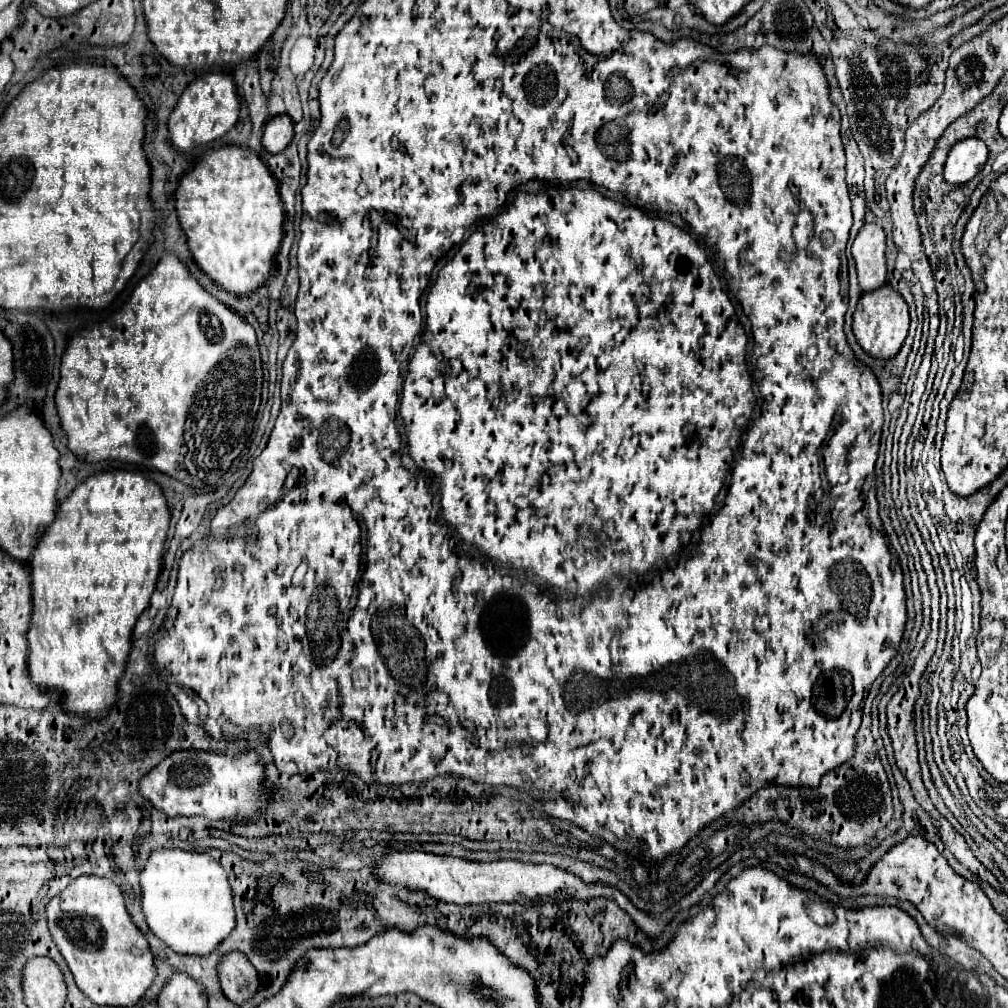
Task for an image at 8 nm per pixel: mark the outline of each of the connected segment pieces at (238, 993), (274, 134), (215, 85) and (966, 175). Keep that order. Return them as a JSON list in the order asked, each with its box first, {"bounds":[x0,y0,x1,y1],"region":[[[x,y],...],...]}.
[{"bounds":[217,952,259,1004],"region":[[[241,952],[223,954],[217,966],[217,976],[223,994],[233,1004],[243,1004],[259,988],[259,976],[255,974],[255,968]]]},{"bounds":[261,114,293,154],"region":[[[281,114],[267,120],[261,142],[267,152],[279,154],[289,146],[291,138],[293,138],[293,122],[287,114]]]},{"bounds":[169,72,239,152],"region":[[[209,72],[195,78],[187,90],[183,90],[175,110],[169,116],[169,132],[173,148],[179,152],[187,152],[195,148],[195,144],[211,142],[233,128],[239,118],[239,96],[237,86],[231,74],[225,72]]]},{"bounds":[943,138,987,186],"region":[[[965,138],[959,140],[955,146],[951,146],[945,168],[943,168],[943,178],[947,184],[959,186],[969,182],[985,164],[987,160],[987,146],[979,138]]]}]

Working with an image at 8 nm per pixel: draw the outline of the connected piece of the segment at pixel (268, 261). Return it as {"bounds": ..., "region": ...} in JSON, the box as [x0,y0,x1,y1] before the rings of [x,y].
{"bounds":[175,145,283,296],"region":[[[235,145],[212,151],[209,160],[203,158],[193,166],[191,172],[181,176],[175,190],[175,208],[187,236],[187,246],[199,268],[227,292],[245,296],[263,286],[271,268],[275,266],[275,254],[283,238],[283,202],[279,198],[275,178],[255,152]]]}

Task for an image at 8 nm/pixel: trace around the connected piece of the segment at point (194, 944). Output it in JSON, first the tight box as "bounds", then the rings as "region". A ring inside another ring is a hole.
{"bounds":[141,848,235,956],"region":[[[179,848],[173,850],[153,850],[145,868],[141,870],[141,910],[143,916],[151,928],[151,932],[163,940],[169,948],[181,954],[197,954],[205,956],[209,954],[227,934],[231,934],[235,926],[235,910],[231,902],[231,888],[227,882],[225,870],[207,854],[195,854],[195,852],[185,852]]]}

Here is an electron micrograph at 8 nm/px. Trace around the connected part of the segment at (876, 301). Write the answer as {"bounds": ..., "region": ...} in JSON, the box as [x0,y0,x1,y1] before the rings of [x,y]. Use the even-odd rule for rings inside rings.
{"bounds":[853,284,909,358],"region":[[[889,284],[873,290],[873,292],[865,292],[857,304],[857,310],[853,314],[853,334],[859,342],[859,346],[875,356],[875,358],[893,358],[905,338],[907,338],[907,330],[909,330],[909,308],[907,302],[901,298],[901,294],[897,290],[893,290]]]}

